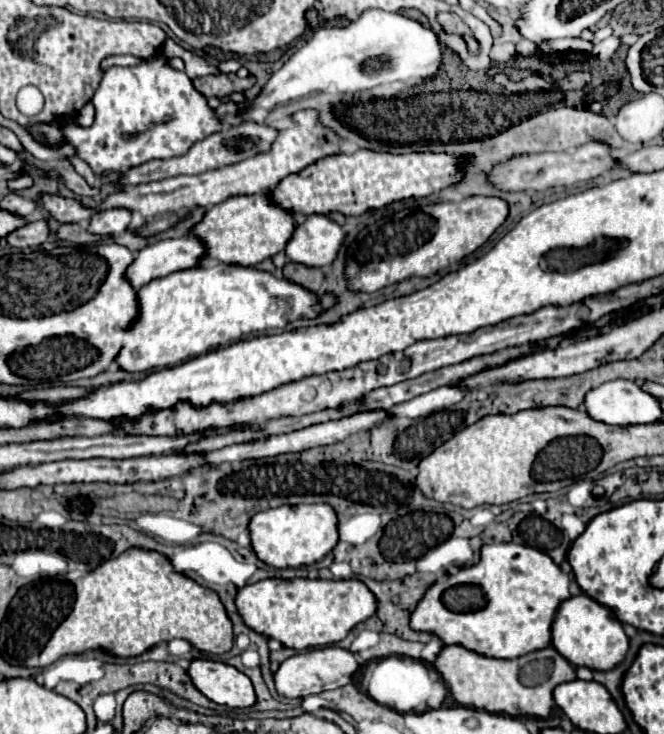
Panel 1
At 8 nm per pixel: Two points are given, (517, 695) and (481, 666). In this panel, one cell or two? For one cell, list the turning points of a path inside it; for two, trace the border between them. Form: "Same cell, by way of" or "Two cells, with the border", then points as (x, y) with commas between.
Same cell, by way of (499, 681)

